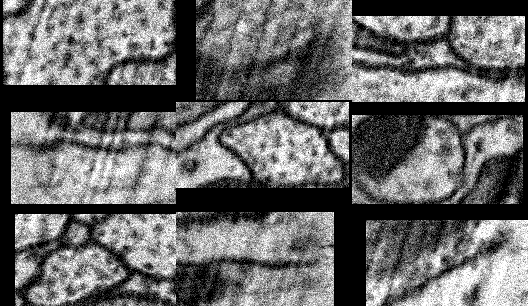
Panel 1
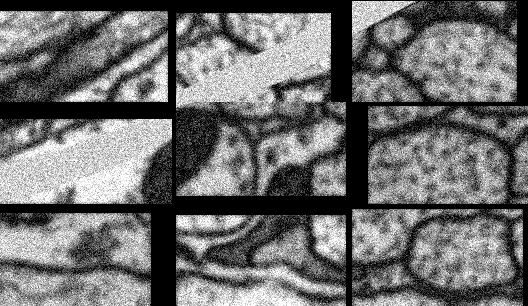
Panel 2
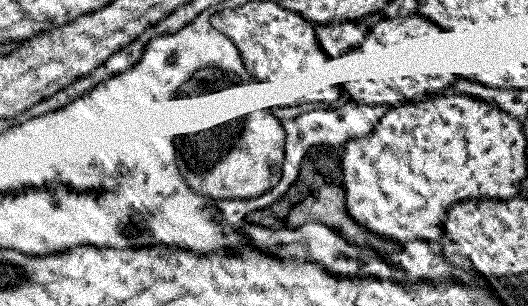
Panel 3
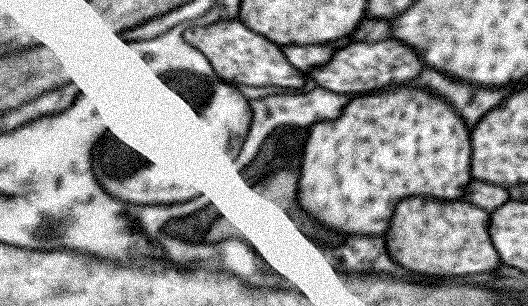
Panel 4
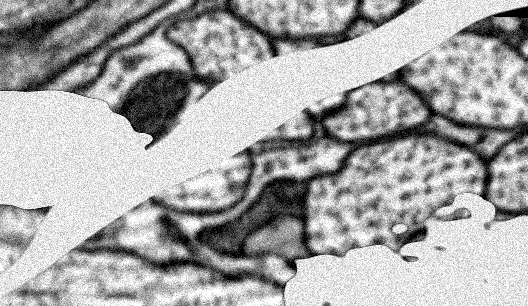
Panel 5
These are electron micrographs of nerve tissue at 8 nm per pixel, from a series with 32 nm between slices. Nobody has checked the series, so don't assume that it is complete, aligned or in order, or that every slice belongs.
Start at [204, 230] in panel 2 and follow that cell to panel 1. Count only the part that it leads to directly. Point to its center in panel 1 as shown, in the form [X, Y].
[404, 156]

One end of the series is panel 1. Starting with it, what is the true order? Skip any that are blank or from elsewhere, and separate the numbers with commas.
1, 2, 5, 4, 3

